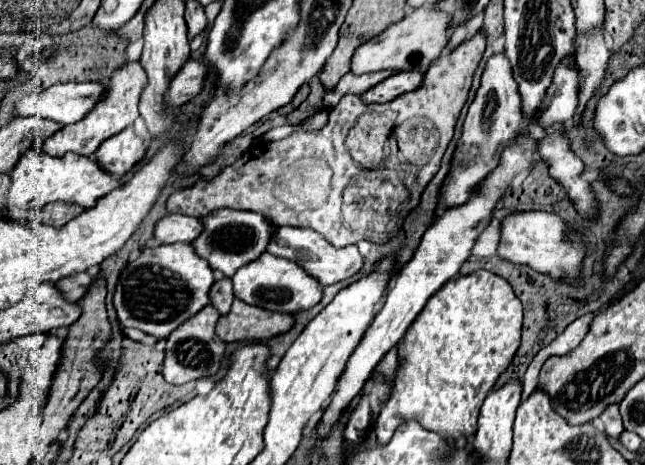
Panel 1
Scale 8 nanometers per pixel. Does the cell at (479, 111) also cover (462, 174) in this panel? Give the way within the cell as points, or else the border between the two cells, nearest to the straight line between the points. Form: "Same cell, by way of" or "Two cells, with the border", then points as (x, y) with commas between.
Same cell, by way of (477, 134), (482, 157)

